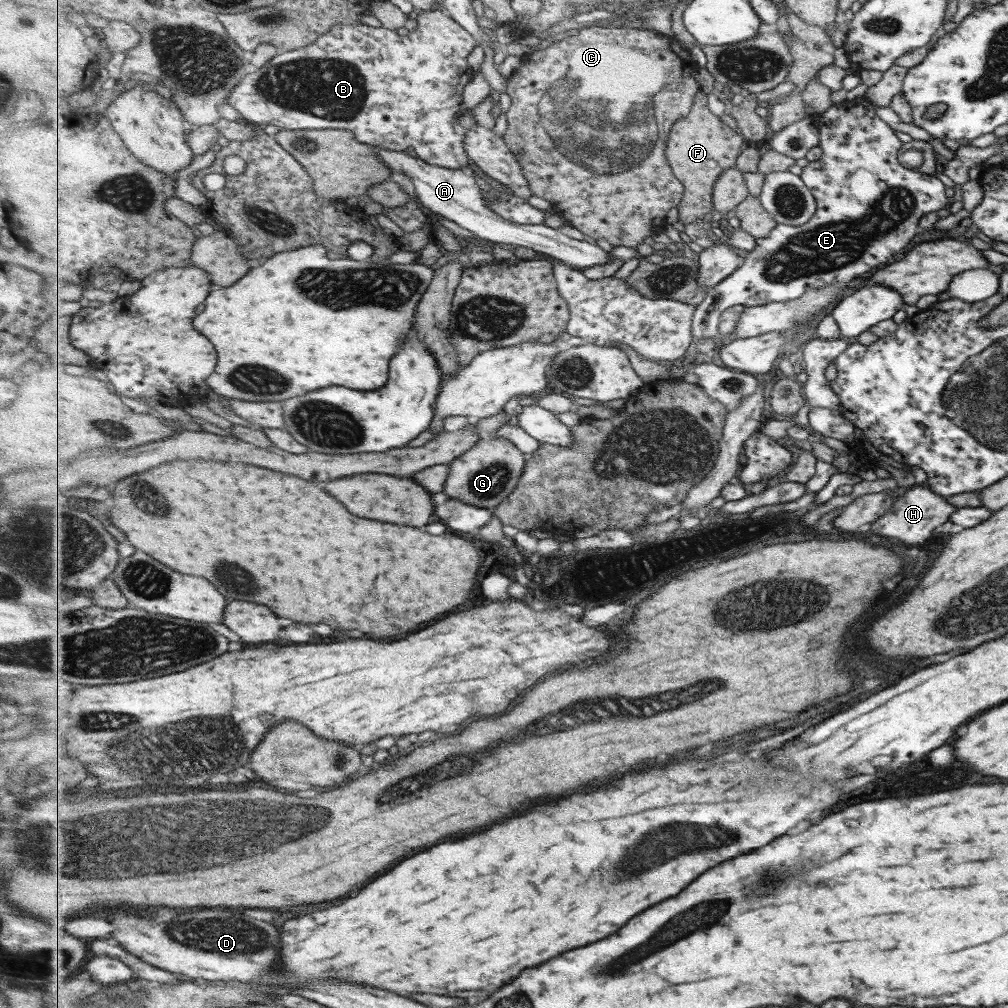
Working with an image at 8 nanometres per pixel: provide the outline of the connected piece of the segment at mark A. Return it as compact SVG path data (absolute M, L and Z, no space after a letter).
M375 147L375 152L379 158L393 170L393 172L403 172L413 178L416 187L417 199L421 206L428 213L436 213L447 218L460 227L466 228L479 238L483 238L499 246L524 246L531 248L537 253L542 253L553 261L563 261L573 267L584 269L597 264L605 264L614 258L629 260L631 255L630 247L615 246L611 252L607 253L597 244L590 244L584 240L577 240L566 236L562 230L550 228L544 224L525 225L511 222L497 212L493 212L487 202L479 184L475 182L475 177L464 168L448 169L429 164L427 161L415 156L411 157L405 151L395 151L383 147Z

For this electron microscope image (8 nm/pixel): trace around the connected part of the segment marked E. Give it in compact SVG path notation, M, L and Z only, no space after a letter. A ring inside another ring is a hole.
M863 96L852 101L843 101L841 103L835 103L831 107L825 109L823 113L813 117L815 120L815 128L818 134L818 146L821 150L821 156L818 161L810 162L803 168L801 177L804 180L804 184L811 190L811 193L815 197L815 216L807 222L807 224L801 226L788 226L777 225L773 232L767 238L757 239L757 246L752 251L747 252L744 257L742 265L734 272L733 275L727 277L719 285L711 288L708 291L708 295L704 298L704 301L696 307L693 319L693 342L699 342L699 340L715 340L718 338L717 334L720 334L719 323L720 316L728 308L740 306L745 304L747 307L754 307L755 305L769 304L775 301L791 301L798 299L815 289L815 287L827 285L829 283L837 283L837 285L845 285L855 276L863 274L863 272L869 272L873 268L877 268L877 264L885 265L885 262L891 257L900 256L905 250L912 245L913 236L917 234L917 226L919 219L928 212L941 210L947 204L947 198L945 197L944 186L934 176L915 172L911 169L905 168L897 160L897 152L901 148L901 142L897 139L893 129L891 129L883 120L879 119L873 111L873 104L865 99Z

